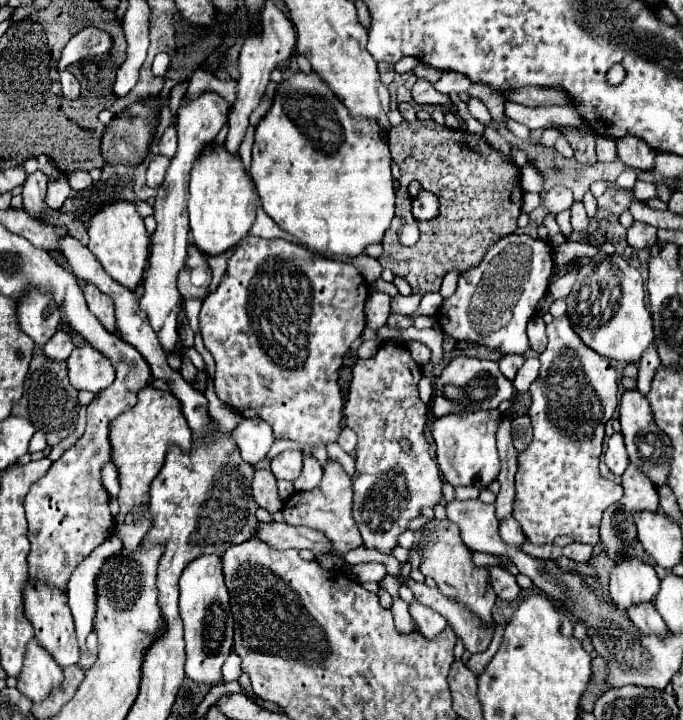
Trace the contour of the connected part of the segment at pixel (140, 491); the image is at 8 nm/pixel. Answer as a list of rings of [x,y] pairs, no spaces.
[[[146,385],[144,391],[140,391],[138,395],[138,403],[130,411],[112,419],[108,439],[112,441],[112,463],[116,465],[120,481],[118,493],[120,513],[116,521],[122,523],[124,517],[132,511],[132,507],[148,503],[150,483],[164,465],[168,445],[176,443],[184,451],[188,451],[192,447],[192,431],[184,415],[180,415],[180,403],[176,403],[176,397],[172,393]]]

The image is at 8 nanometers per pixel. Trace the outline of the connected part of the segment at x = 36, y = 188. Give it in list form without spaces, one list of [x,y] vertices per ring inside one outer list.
[[[34,171],[32,175],[26,177],[22,195],[24,195],[24,209],[30,217],[36,217],[48,209],[44,203],[46,185],[48,185],[48,177],[42,171]]]

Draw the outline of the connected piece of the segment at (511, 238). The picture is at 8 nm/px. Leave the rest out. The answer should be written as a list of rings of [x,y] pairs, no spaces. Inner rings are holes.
[[[512,233],[498,243],[494,243],[488,253],[484,255],[482,263],[458,277],[458,287],[456,293],[444,299],[440,311],[438,311],[438,321],[440,327],[452,335],[458,341],[470,341],[470,343],[482,343],[490,349],[500,349],[504,355],[508,353],[524,353],[528,345],[526,337],[526,323],[530,317],[536,315],[536,305],[538,301],[546,295],[548,291],[548,279],[552,275],[552,247],[540,239],[534,239],[524,233]]]

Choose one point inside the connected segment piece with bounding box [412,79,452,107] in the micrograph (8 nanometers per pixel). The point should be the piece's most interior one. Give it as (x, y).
(424, 93)

